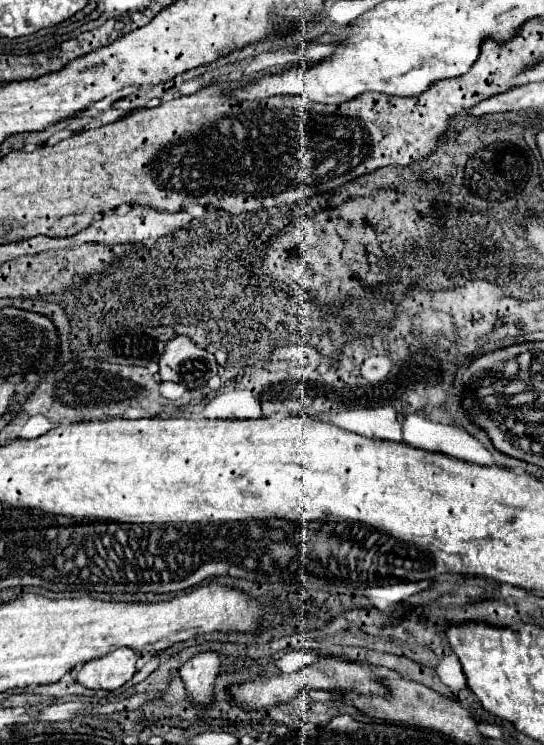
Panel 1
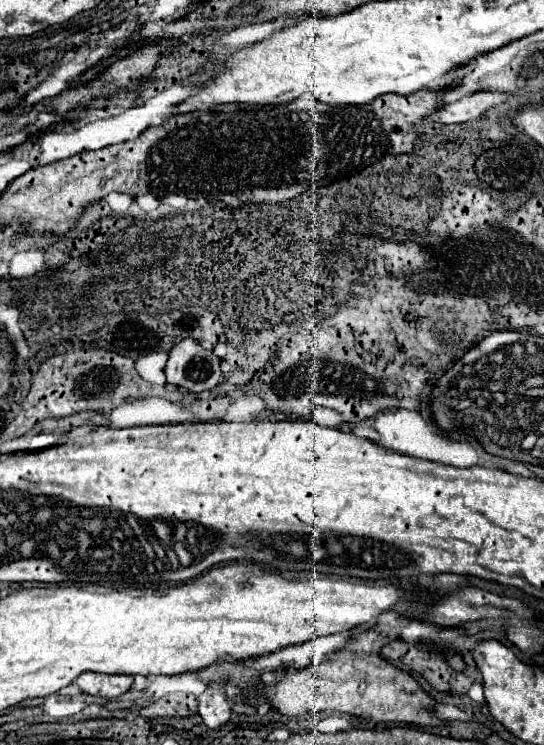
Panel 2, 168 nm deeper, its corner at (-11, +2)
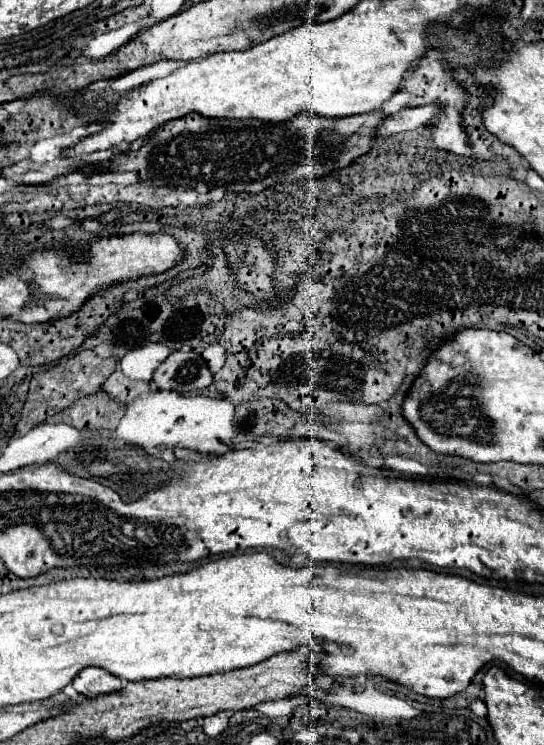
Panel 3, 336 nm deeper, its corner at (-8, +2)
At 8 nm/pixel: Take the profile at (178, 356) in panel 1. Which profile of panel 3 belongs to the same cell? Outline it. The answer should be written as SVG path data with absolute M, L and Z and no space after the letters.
M174 351L154 371L154 383L158 389L170 389L178 393L194 393L206 389L212 383L212 371L202 355L196 351Z

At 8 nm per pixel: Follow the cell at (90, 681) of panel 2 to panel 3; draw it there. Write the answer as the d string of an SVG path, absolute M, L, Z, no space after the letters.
M86 667L76 675L72 687L84 697L92 697L92 695L108 695L112 691L120 691L122 681L100 667Z

